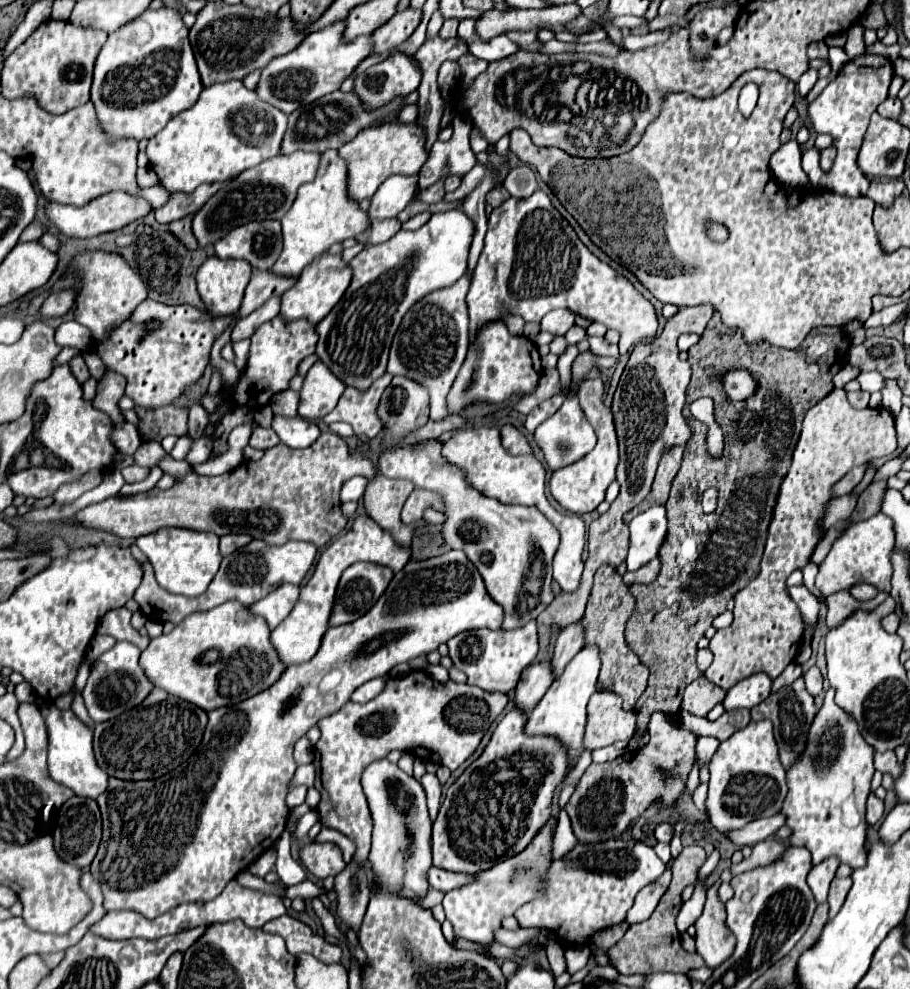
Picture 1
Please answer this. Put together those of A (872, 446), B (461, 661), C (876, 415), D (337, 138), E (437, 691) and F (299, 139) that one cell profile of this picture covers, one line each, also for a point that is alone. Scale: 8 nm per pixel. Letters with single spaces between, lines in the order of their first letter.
A C
B
D F
E

